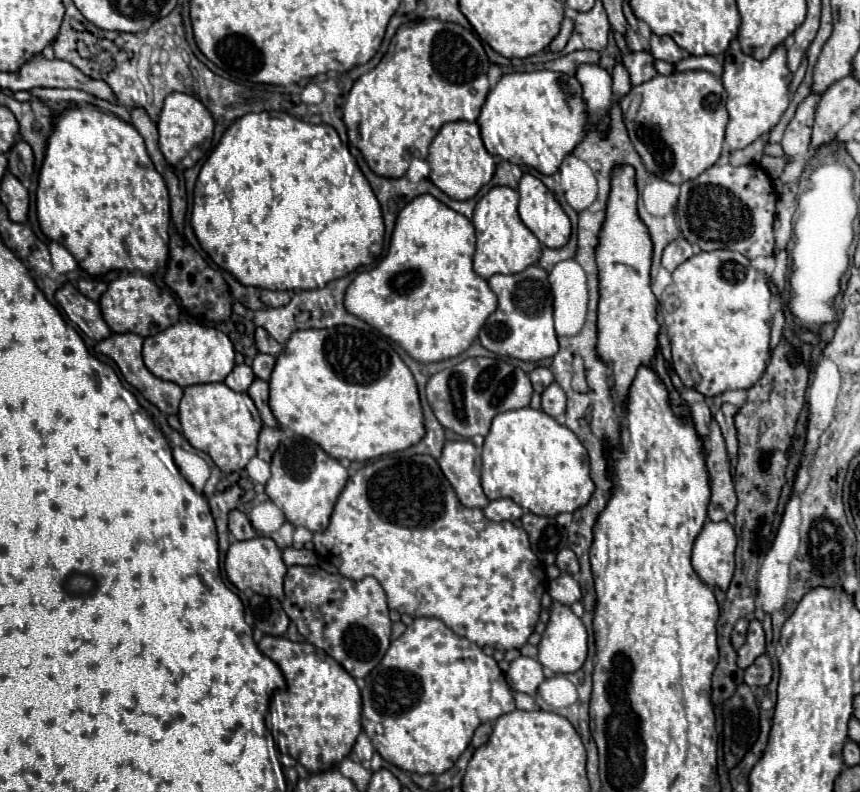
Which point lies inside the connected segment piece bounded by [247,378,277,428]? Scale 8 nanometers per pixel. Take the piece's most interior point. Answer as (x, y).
(259, 391)

